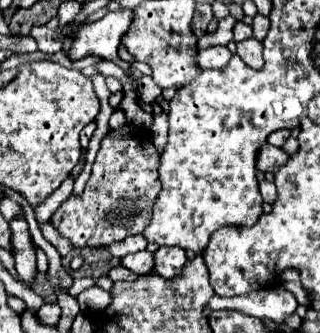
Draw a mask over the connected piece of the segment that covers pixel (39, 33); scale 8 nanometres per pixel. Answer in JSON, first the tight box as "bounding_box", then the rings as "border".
{"bounding_box":[31,26,65,54],"border":[[[35,26],[35,30],[31,30],[31,36],[35,38],[35,42],[43,54],[55,54],[55,52],[63,50],[65,36],[59,30],[49,30],[47,26]]]}

